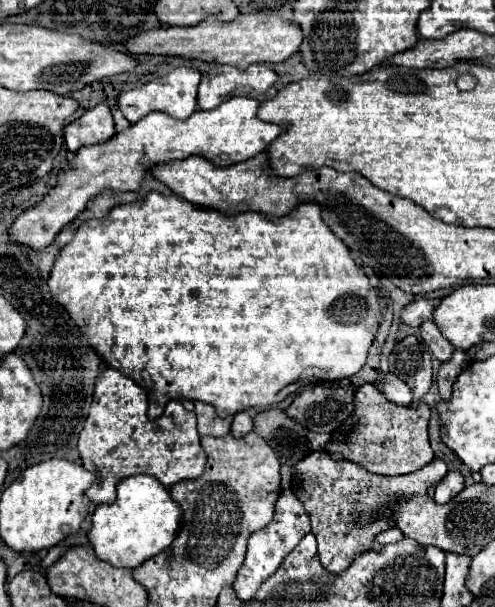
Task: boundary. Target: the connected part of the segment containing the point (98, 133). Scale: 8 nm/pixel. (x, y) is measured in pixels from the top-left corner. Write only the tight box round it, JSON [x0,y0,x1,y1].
[64,104,116,152]

